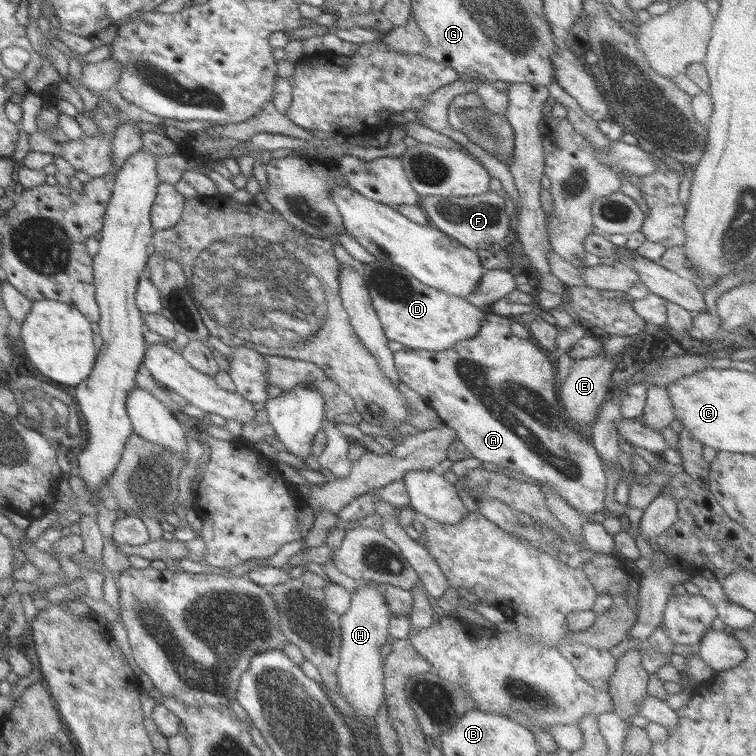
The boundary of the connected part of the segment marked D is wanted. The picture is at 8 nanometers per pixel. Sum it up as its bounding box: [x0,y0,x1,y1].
[360,261,486,352]

